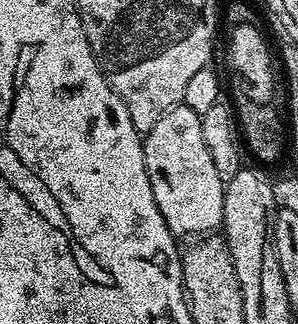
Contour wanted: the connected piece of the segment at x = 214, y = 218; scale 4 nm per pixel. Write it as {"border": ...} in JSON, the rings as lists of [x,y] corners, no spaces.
{"border":[[[183,104],[172,107],[160,115],[156,127],[144,135],[142,146],[156,207],[175,238],[198,239],[213,234],[217,230],[214,228],[222,225],[224,182],[216,175],[212,155],[208,155],[201,113]]]}

